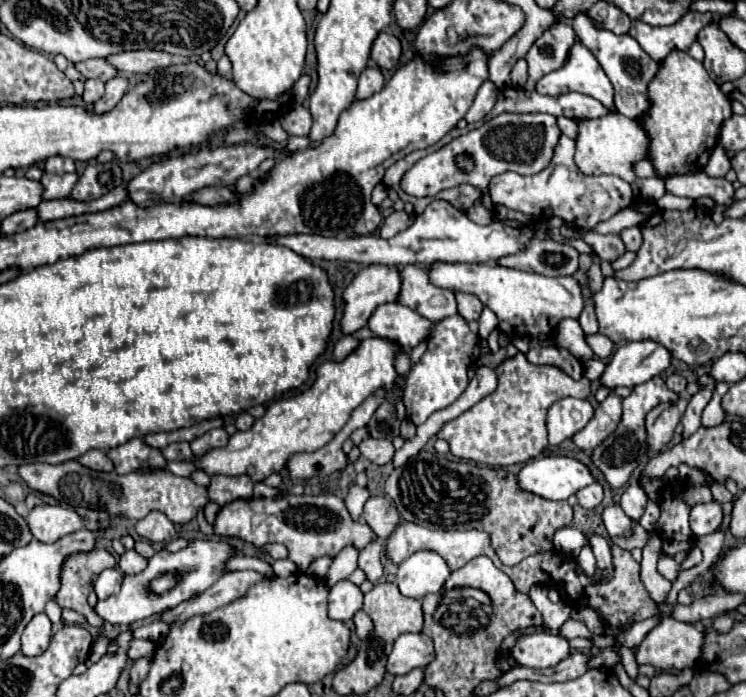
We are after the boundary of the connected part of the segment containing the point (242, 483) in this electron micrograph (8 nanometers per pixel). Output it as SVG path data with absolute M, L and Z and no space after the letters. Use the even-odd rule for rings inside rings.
M216 474L212 476L208 486L208 498L224 506L238 498L252 498L252 488L254 488L254 482L246 474L240 474L240 476Z

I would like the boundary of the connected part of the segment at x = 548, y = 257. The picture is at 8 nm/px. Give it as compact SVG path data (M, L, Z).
M536 240L514 256L500 258L500 266L512 266L516 270L528 270L544 276L572 276L578 270L578 252L568 244L556 240Z

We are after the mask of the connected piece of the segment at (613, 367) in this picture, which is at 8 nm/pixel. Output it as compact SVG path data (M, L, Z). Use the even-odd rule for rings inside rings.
M654 340L626 342L612 354L602 374L602 384L614 390L616 386L632 388L648 382L670 366L670 358L672 354Z

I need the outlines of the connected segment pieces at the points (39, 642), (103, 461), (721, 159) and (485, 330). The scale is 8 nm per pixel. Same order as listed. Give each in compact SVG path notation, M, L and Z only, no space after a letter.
M40 612L28 622L28 626L22 634L22 652L26 656L42 654L48 648L50 638L52 638L52 624L50 624L48 616L44 612Z
M90 450L84 456L78 458L80 464L92 468L92 470L102 470L102 472L110 472L112 470L112 460L106 456L106 452L102 450Z
M716 146L716 148L712 150L712 156L710 156L704 172L706 172L708 176L724 176L728 170L730 170L730 160L728 160L728 156L724 154L724 150L722 150L720 146Z
M484 308L478 324L480 324L480 338L486 340L488 334L490 334L494 328L498 328L498 318L496 318L496 314L494 314L490 308Z

